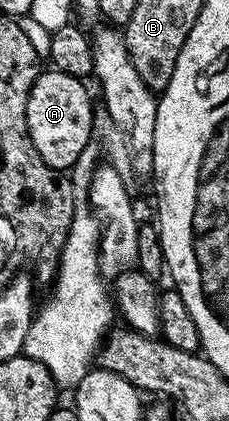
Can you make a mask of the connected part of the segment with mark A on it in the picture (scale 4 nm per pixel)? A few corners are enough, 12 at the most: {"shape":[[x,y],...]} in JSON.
{"shape":[[49,68],[27,96],[27,128],[55,171],[91,144],[82,79]]}

